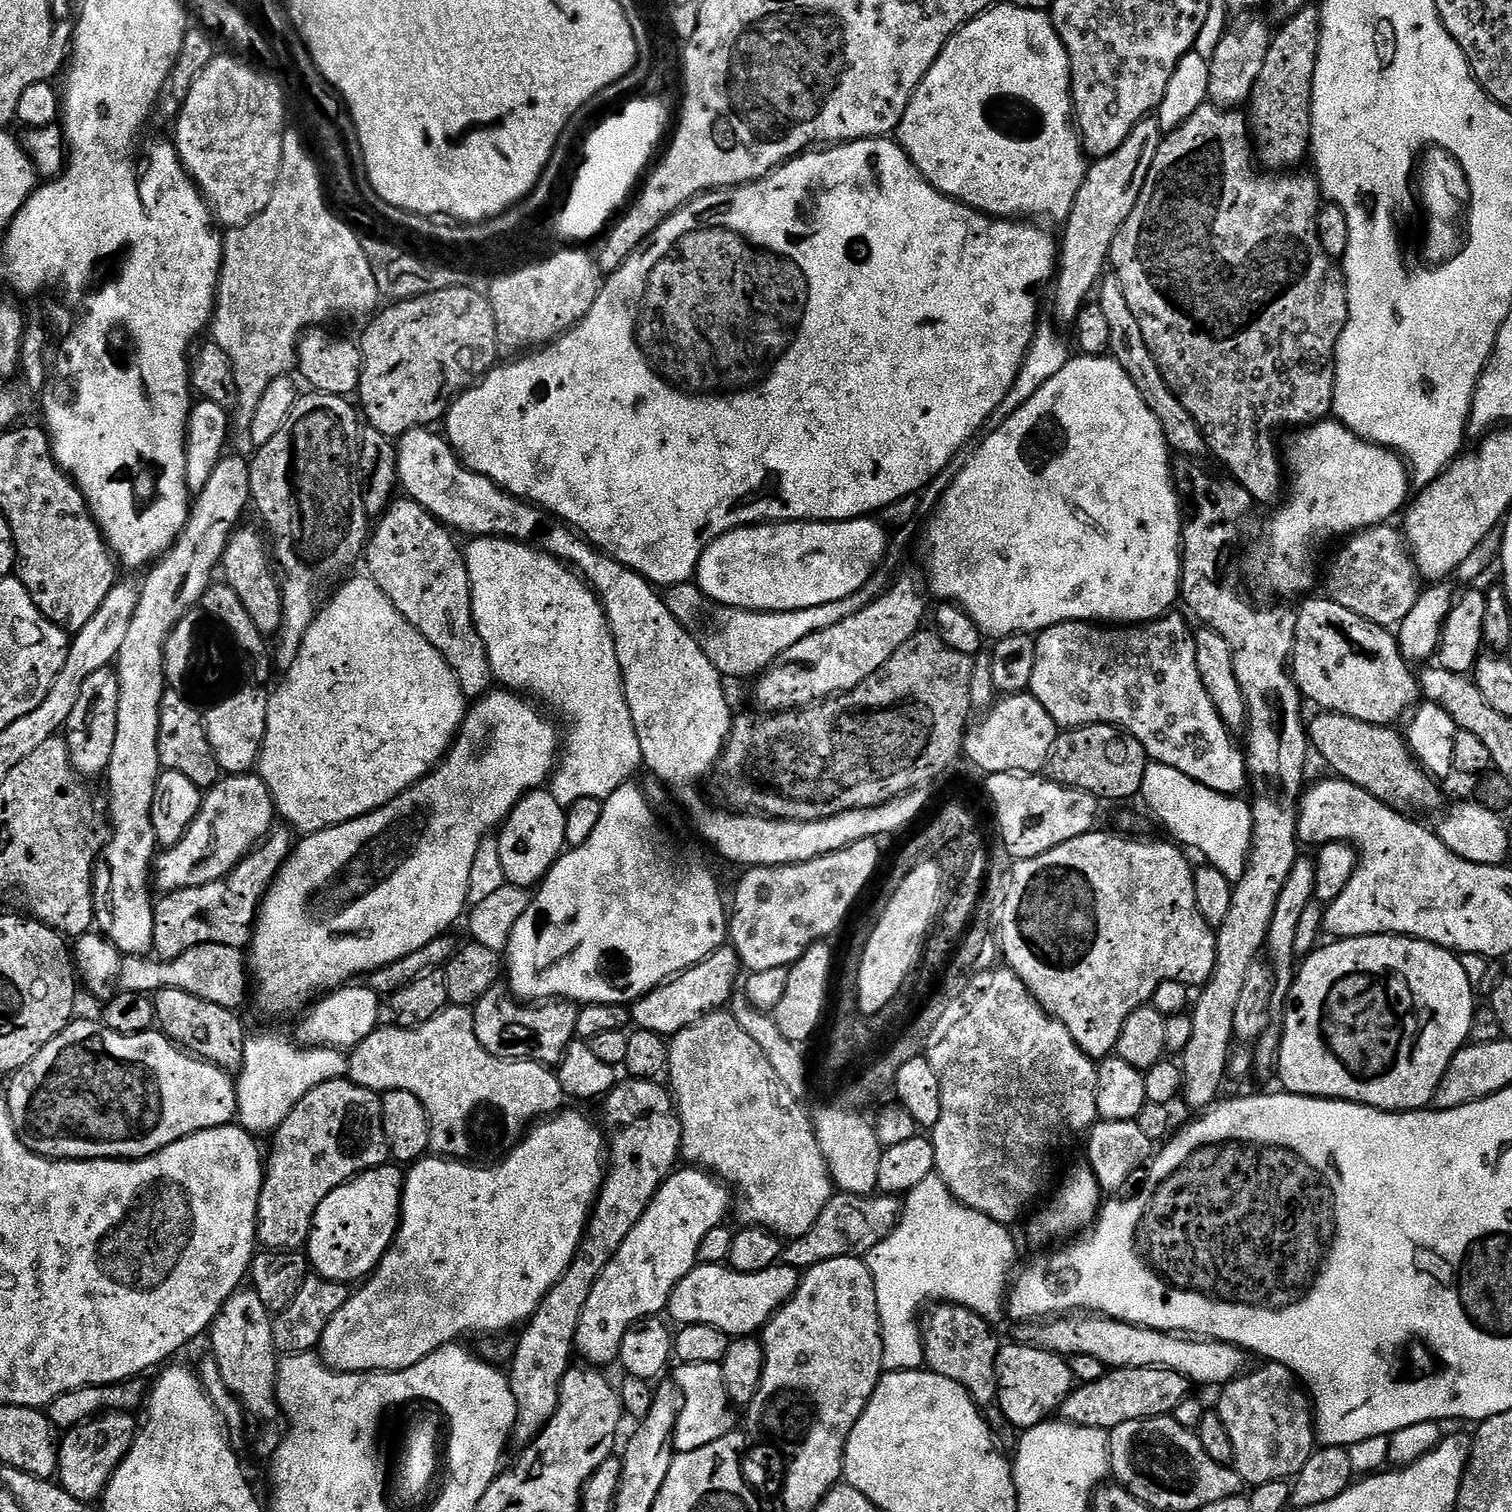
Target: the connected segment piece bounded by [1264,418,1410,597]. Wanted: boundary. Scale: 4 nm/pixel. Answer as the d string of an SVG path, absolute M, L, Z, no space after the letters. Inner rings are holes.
M1335 418L1309 424L1293 436L1296 437L1289 442L1288 448L1286 444L1286 472L1290 477L1290 495L1283 501L1284 508L1277 507L1277 512L1269 518L1268 525L1264 528L1264 548L1268 551L1268 557L1264 560L1264 580L1268 583L1269 590L1280 596L1303 597L1308 594L1303 592L1310 591L1316 584L1316 559L1320 556L1320 547L1323 544L1328 544L1331 540L1343 541L1363 528L1388 524L1391 516L1409 503L1410 468L1400 453L1364 440Z

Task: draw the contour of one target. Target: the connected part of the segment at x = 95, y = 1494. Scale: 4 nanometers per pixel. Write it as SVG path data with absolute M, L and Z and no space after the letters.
M105 1411L63 1433L58 1444L58 1483L66 1490L66 1494L74 1494L74 1498L89 1502L99 1501L103 1497L114 1470L126 1458L130 1446L136 1440L138 1420L134 1417L132 1412Z

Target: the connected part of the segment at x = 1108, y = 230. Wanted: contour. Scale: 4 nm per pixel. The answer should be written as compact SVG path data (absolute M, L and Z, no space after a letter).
M1149 118L1138 122L1130 138L1126 138L1114 154L1099 157L1093 163L1096 165L1085 171L1074 206L1063 225L1064 245L1060 252L1058 248L1058 275L1054 280L1056 316L1064 324L1072 324L1080 316L1076 322L1076 340L1080 343L1079 351L1085 356L1102 356L1111 349L1110 322L1106 322L1106 314L1102 314L1099 303L1092 302L1085 308L1084 303L1091 292L1093 295L1097 291L1109 267L1114 238L1118 230L1122 230L1126 218L1130 218L1146 186L1146 178L1150 174L1150 166L1154 166L1161 139L1159 119Z

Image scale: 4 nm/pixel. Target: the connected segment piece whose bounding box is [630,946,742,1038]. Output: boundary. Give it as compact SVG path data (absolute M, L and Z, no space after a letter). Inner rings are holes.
M731 946L720 948L712 956L708 956L702 962L698 962L692 968L687 968L685 972L681 972L679 976L673 976L666 984L660 984L648 995L643 996L641 1000L635 1001L630 1008L630 1020L636 1028L642 1030L650 1030L654 1034L665 1038L671 1038L679 1034L682 1030L686 1030L690 1026L694 1026L701 1020L703 1016L710 1015L711 1012L719 1012L731 1001L732 997L737 995L738 985L741 983L742 965L740 956L736 949Z

